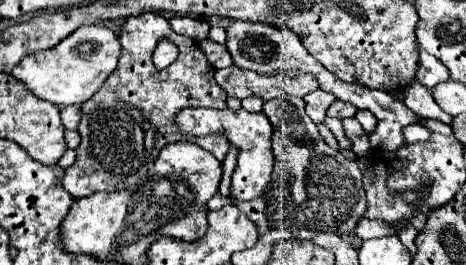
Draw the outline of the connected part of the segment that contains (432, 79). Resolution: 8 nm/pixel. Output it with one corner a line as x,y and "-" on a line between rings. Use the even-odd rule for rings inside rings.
419,48
417,80
431,90
431,88
435,88
437,84
449,80
449,70
447,70
437,58
433,58
429,52
425,52
423,48

